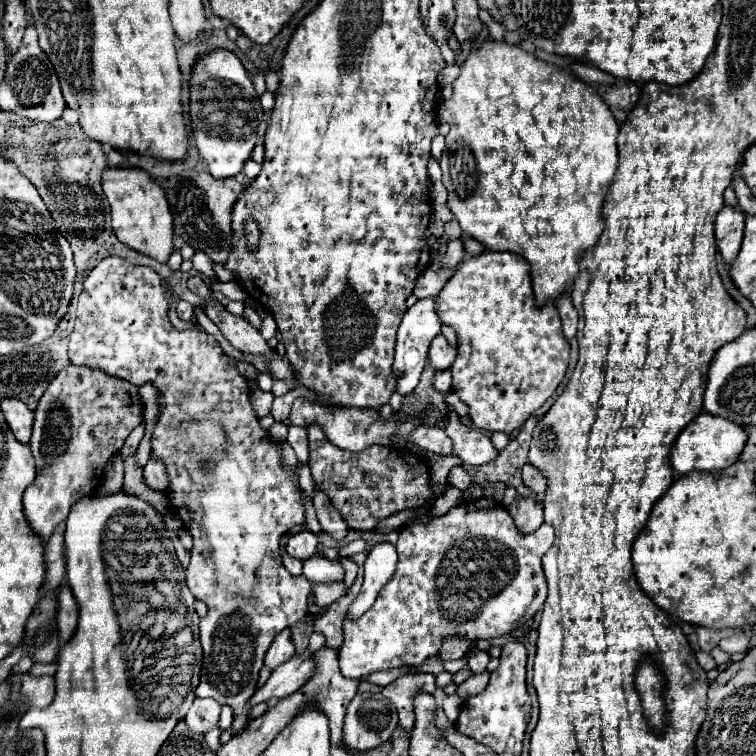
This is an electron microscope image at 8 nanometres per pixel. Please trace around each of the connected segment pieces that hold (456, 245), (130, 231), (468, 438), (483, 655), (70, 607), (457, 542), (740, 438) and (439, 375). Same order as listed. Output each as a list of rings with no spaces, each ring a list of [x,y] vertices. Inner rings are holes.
[[[462,238],[458,240],[450,240],[448,242],[448,250],[446,250],[446,256],[444,256],[444,264],[442,268],[454,268],[462,262],[464,258],[464,246],[462,246]]]
[[[106,168],[102,184],[112,210],[114,234],[122,240],[122,244],[158,262],[168,262],[170,254],[174,252],[174,228],[168,200],[160,184],[138,168]]]
[[[450,408],[448,410],[448,423],[445,431],[454,442],[454,452],[456,456],[464,462],[464,464],[472,464],[472,466],[482,466],[488,464],[492,460],[496,460],[496,456],[500,454],[492,442],[490,436],[482,430],[468,430],[459,416]]]
[[[472,648],[470,654],[468,654],[468,664],[466,664],[466,666],[468,666],[474,674],[478,674],[478,672],[486,672],[486,664],[488,664],[488,660],[490,660],[488,652],[478,650],[478,648]]]
[[[64,586],[58,592],[58,628],[60,628],[60,638],[68,642],[72,634],[76,632],[76,598],[72,596],[70,588]]]
[[[478,498],[478,500],[468,500],[458,504],[456,508],[452,508],[446,516],[440,518],[432,518],[430,522],[410,522],[406,526],[400,528],[400,538],[396,544],[396,552],[398,552],[398,564],[396,564],[396,572],[392,576],[392,580],[380,590],[374,606],[358,620],[358,622],[350,622],[348,618],[344,620],[344,644],[340,650],[340,670],[346,678],[360,678],[366,674],[372,674],[376,670],[390,670],[390,668],[400,668],[400,666],[420,666],[426,658],[436,656],[440,650],[440,644],[446,636],[452,634],[464,634],[470,640],[480,640],[480,638],[496,638],[496,636],[504,636],[508,634],[526,614],[526,610],[530,608],[530,604],[534,602],[534,598],[546,598],[546,578],[542,572],[542,556],[550,550],[550,546],[554,544],[554,530],[548,524],[542,524],[536,532],[532,534],[522,534],[516,526],[512,516],[494,500],[488,498]]]
[[[702,412],[680,432],[676,444],[672,446],[672,452],[670,452],[672,468],[680,474],[688,474],[692,470],[698,470],[698,472],[724,470],[738,460],[740,452],[744,450],[744,440],[748,440],[748,436],[744,436],[744,428],[740,424]]]
[[[440,370],[440,372],[436,372],[436,376],[434,376],[434,386],[436,386],[436,390],[442,392],[442,394],[450,392],[450,388],[452,388],[452,374],[450,374],[450,370]]]

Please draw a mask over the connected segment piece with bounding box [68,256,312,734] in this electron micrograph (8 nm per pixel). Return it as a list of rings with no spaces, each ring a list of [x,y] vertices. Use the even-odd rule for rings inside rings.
[[[110,256],[104,258],[84,280],[82,286],[82,294],[78,298],[78,310],[76,310],[76,326],[74,332],[70,334],[70,346],[68,346],[68,354],[70,354],[70,362],[72,364],[84,364],[84,366],[92,366],[92,368],[100,368],[112,376],[118,376],[122,380],[128,380],[134,386],[144,386],[144,384],[152,384],[158,390],[158,404],[160,404],[160,416],[156,422],[156,428],[152,432],[152,458],[164,462],[166,466],[166,474],[168,474],[168,502],[170,502],[170,512],[176,514],[182,524],[188,528],[188,532],[194,538],[194,546],[190,550],[192,560],[190,566],[186,570],[186,586],[190,588],[190,592],[194,594],[196,600],[206,602],[208,606],[208,614],[206,618],[200,620],[200,642],[202,642],[202,650],[204,650],[204,658],[202,658],[202,674],[200,674],[200,684],[196,688],[196,696],[198,698],[214,698],[220,704],[226,704],[232,708],[234,714],[234,722],[232,722],[232,730],[234,734],[240,734],[246,724],[250,724],[250,704],[248,704],[248,696],[252,696],[252,692],[256,692],[256,682],[260,676],[260,670],[264,666],[264,656],[272,644],[272,640],[276,638],[276,634],[284,628],[290,628],[292,624],[296,624],[298,620],[302,620],[306,616],[306,600],[308,594],[312,592],[312,584],[304,578],[304,576],[292,576],[284,564],[282,564],[282,556],[280,556],[280,538],[284,532],[288,532],[288,528],[292,526],[304,526],[306,518],[304,518],[304,498],[300,496],[300,484],[298,484],[298,472],[290,472],[288,468],[284,468],[282,464],[282,442],[276,442],[270,438],[270,434],[266,430],[262,430],[262,426],[258,424],[258,416],[254,412],[254,406],[250,404],[250,388],[248,388],[248,380],[242,378],[236,370],[236,360],[228,358],[224,354],[224,350],[220,348],[218,340],[210,334],[206,334],[204,330],[198,330],[198,324],[194,324],[190,330],[176,330],[168,318],[168,300],[162,288],[162,278],[158,276],[158,272],[150,266],[134,266],[128,260],[120,258],[120,256]]]

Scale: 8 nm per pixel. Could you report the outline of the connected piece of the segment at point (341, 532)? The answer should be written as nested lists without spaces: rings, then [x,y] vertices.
[[[316,490],[314,494],[314,508],[322,524],[322,530],[330,534],[334,540],[344,540],[348,534],[348,524],[342,520],[342,516],[334,510],[334,506],[328,502],[328,498],[320,490]]]

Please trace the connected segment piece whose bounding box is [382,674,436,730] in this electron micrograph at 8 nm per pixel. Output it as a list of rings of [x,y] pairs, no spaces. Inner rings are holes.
[[[404,674],[392,684],[382,688],[384,698],[392,700],[398,710],[402,728],[410,730],[414,726],[414,696],[416,692],[434,692],[434,674]]]

